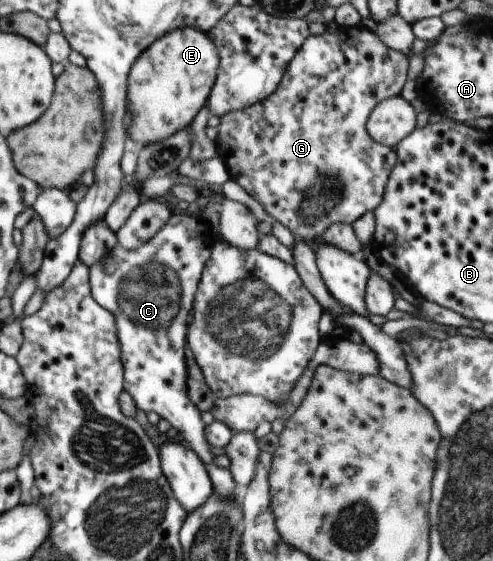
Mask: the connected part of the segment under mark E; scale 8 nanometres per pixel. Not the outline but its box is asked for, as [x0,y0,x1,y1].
[128,27,219,145]

